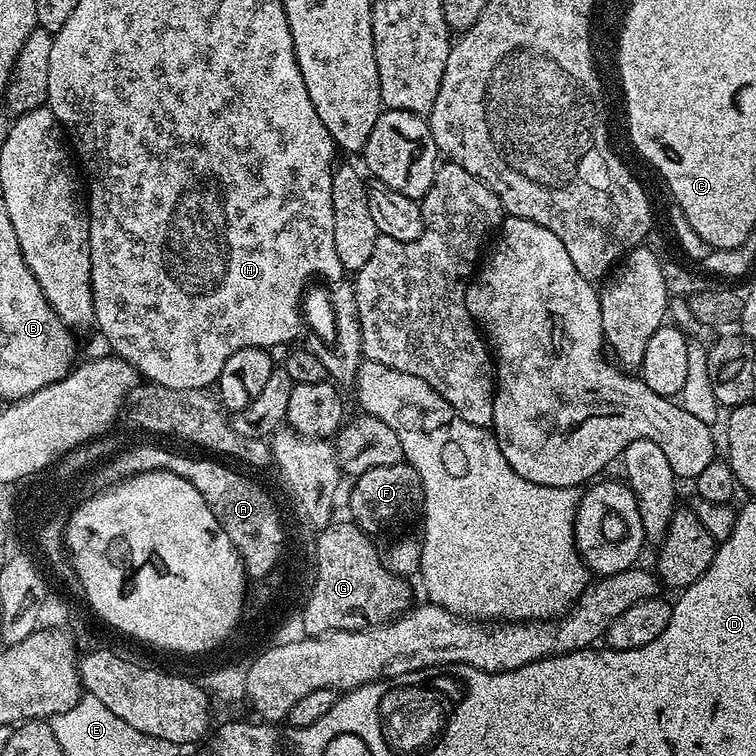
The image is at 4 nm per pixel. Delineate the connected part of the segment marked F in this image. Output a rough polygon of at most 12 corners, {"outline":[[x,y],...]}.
{"outline":[[406,462],[351,483],[351,519],[369,534],[398,527],[424,502]]}

